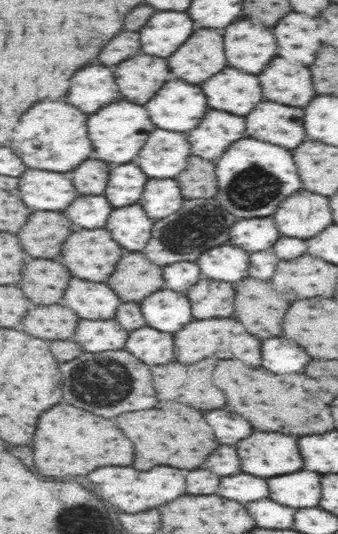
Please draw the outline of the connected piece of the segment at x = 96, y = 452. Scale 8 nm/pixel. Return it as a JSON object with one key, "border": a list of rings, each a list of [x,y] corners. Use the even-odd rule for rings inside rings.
{"border":[[[56,405],[40,417],[40,423],[38,423],[38,429],[34,435],[34,463],[42,475],[72,477],[72,475],[88,475],[94,469],[106,467],[106,465],[116,465],[116,467],[132,465],[134,445],[118,429],[118,425],[114,421],[96,417],[82,409],[76,409],[76,411],[72,413],[72,407]],[[68,413],[72,413],[72,415],[68,415]],[[62,445],[70,447],[70,453],[62,453]],[[60,459],[62,459],[62,463],[54,463]]]}

